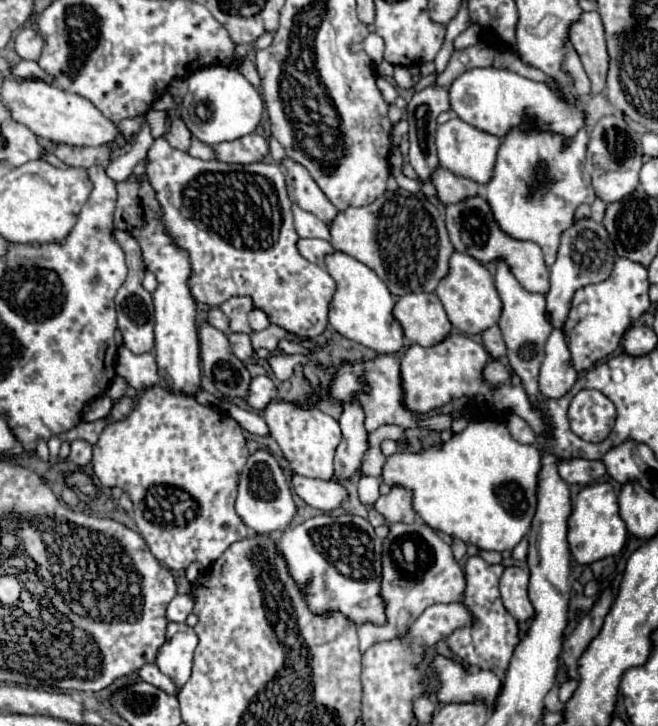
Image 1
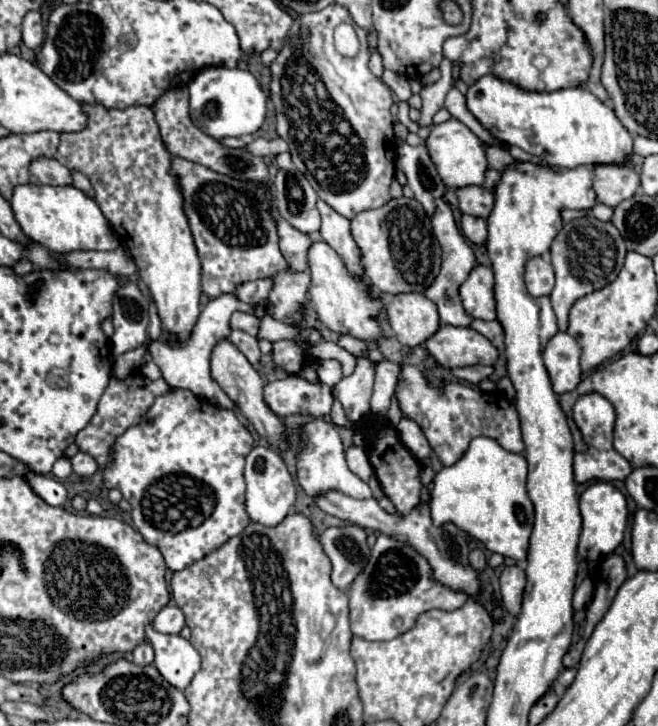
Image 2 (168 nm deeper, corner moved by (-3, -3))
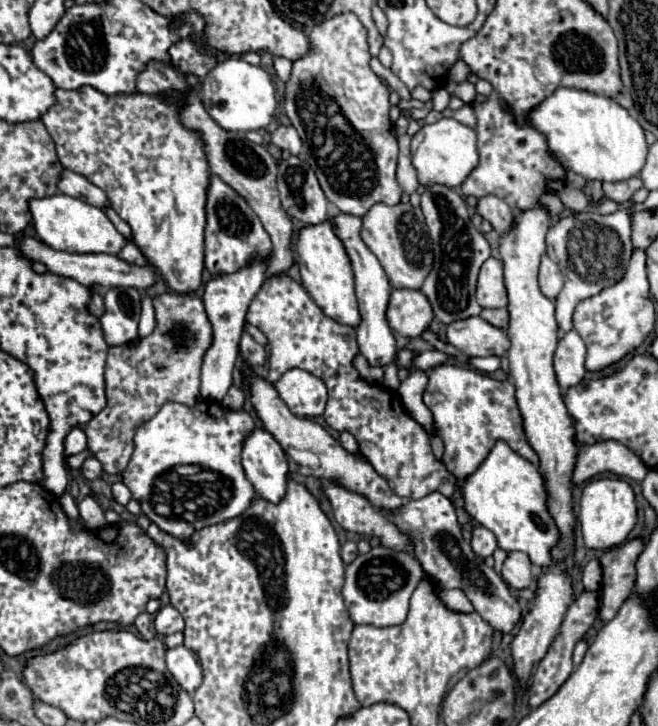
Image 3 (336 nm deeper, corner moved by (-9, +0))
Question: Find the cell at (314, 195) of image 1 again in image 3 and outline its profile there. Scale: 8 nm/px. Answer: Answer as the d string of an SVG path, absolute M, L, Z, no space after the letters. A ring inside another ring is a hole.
M337 214L331 220L335 224L335 232L339 234L339 238L343 240L343 244L347 248L347 254L349 254L349 258L353 262L353 270L355 270L355 290L357 290L357 302L359 302L359 312L361 312L361 322L357 326L359 350L369 360L371 366L387 366L387 364L395 362L395 358L397 358L395 338L387 324L387 318L385 318L391 284L389 284L387 274L385 274L383 266L379 264L379 260L371 254L371 250L361 240L361 234L359 234L361 218L351 216L351 214Z

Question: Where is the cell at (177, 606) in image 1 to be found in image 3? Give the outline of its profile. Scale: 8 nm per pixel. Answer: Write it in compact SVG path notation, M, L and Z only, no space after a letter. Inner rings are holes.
M163 606L159 608L159 612L155 614L155 620L153 620L153 626L155 626L155 632L161 634L161 636L169 636L169 634L175 634L175 632L181 632L185 628L185 622L181 618L181 614L173 608L173 606Z

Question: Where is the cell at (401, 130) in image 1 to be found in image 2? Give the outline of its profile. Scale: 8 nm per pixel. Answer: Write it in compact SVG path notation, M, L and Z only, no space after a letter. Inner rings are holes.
M443 59L439 65L441 71L441 79L433 85L425 85L421 89L421 99L423 99L423 107L421 107L421 119L417 121L419 127L431 127L431 119L433 115L443 107L445 95L449 93L449 89L453 87L453 75L451 75L451 61Z

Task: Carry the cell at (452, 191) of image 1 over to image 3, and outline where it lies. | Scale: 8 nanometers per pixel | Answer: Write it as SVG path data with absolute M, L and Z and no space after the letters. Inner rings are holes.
M497 196L481 198L477 204L477 214L489 220L499 234L507 234L515 226L515 212Z

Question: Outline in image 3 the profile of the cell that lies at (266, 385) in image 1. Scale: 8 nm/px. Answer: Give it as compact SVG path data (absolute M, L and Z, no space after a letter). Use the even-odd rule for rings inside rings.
M299 368L287 370L277 380L275 390L279 392L287 408L297 416L315 418L315 416L321 416L325 410L327 388L323 386L323 380L315 378L305 370L299 370Z

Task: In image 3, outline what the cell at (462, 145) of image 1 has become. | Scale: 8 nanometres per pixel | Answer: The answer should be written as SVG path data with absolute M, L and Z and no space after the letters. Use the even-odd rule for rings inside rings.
M441 118L435 124L423 124L411 138L411 160L417 170L419 184L433 186L445 184L449 188L461 186L467 174L477 166L477 138L471 128L457 122L455 118Z

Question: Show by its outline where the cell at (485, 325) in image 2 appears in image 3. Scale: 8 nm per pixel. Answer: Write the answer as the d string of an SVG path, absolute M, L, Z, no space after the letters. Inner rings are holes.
M485 308L479 316L487 322L491 322L493 326L499 326L501 330L507 330L507 324L509 324L507 308Z

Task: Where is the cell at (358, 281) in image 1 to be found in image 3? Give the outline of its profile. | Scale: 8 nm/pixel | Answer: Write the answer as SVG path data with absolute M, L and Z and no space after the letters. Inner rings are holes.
M325 220L319 224L303 226L297 234L295 252L297 252L301 284L309 292L313 302L323 310L323 314L339 324L357 326L361 316L357 310L355 284L353 284L353 276L351 276L351 260L345 252L343 242L333 232L333 224L329 220Z

